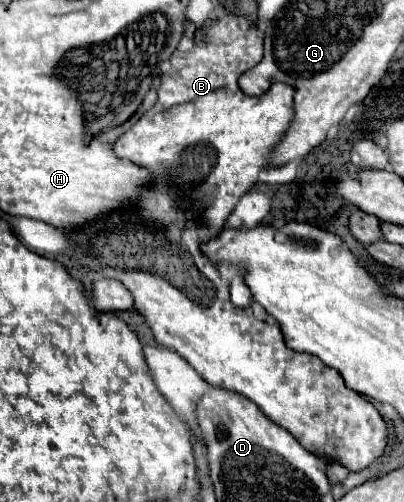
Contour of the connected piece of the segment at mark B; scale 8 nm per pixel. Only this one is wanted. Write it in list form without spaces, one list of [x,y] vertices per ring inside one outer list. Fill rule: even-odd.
[[[224,17],[212,21],[206,39],[194,45],[194,49],[184,51],[184,55],[180,51],[174,53],[170,59],[172,69],[162,75],[156,105],[114,145],[116,157],[152,171],[150,189],[144,191],[146,197],[142,197],[138,209],[132,207],[126,213],[112,213],[82,229],[70,231],[80,253],[68,251],[68,255],[78,257],[78,261],[86,259],[86,265],[104,277],[120,279],[132,293],[136,309],[150,323],[154,339],[180,353],[210,385],[236,391],[254,401],[270,421],[290,431],[306,451],[324,463],[340,463],[356,473],[372,465],[386,449],[388,425],[376,407],[348,389],[340,373],[320,359],[288,349],[276,323],[258,321],[250,307],[234,307],[228,285],[222,283],[218,269],[200,255],[198,247],[200,241],[216,237],[240,197],[258,181],[260,171],[268,169],[270,151],[282,141],[294,119],[294,89],[290,85],[272,83],[260,97],[250,97],[238,87],[238,77],[262,61],[262,39],[262,31],[248,17]],[[194,205],[196,215],[204,217],[204,225],[194,223]]]

